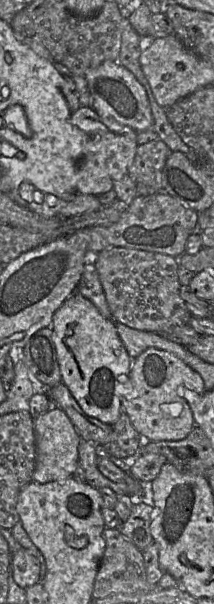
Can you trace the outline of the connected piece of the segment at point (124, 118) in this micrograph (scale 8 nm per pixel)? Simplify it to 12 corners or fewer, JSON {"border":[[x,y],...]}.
{"border":[[118,61],[85,74],[92,108],[136,132],[153,127],[148,97]]}

